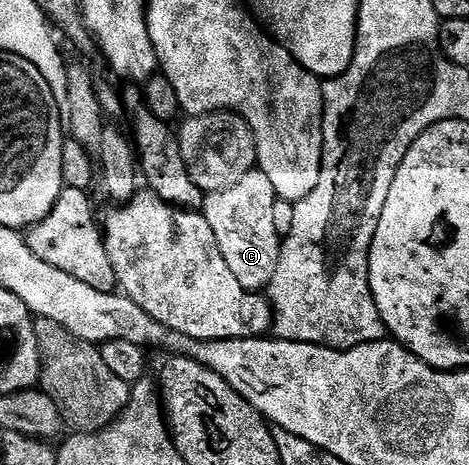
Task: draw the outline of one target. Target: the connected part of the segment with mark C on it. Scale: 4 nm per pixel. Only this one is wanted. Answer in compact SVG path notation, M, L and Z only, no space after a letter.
M257 167L246 173L244 179L232 183L232 187L205 194L200 212L208 219L208 227L212 227L212 235L216 235L220 255L224 255L224 263L228 263L232 275L240 279L240 287L251 291L265 290L276 271L278 260L284 255L284 249L278 242L278 205L280 198L276 187L272 187L272 179Z

